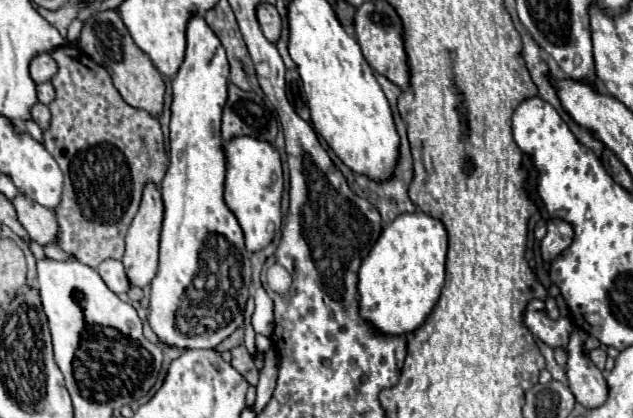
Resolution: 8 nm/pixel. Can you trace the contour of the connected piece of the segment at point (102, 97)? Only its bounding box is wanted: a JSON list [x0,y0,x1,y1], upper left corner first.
[44,45,168,269]

